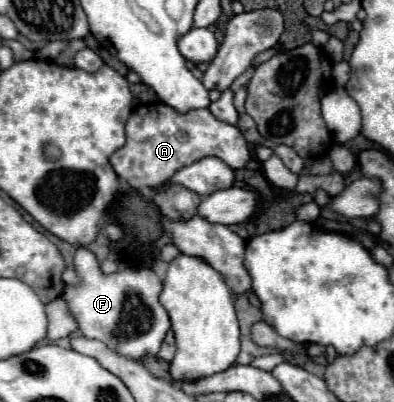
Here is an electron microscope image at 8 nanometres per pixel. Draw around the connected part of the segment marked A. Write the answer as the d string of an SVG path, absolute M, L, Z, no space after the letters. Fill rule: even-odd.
M152 103L138 105L132 111L126 123L126 145L112 153L110 165L130 187L144 191L152 185L164 185L178 169L202 157L220 157L232 165L232 169L242 169L250 161L252 153L240 129L216 119L208 109L190 109L186 113L178 113L164 103Z

